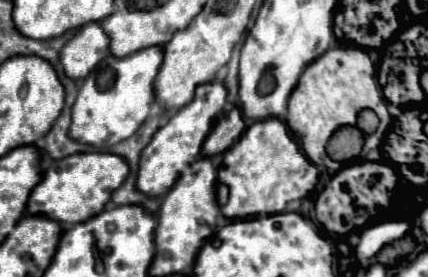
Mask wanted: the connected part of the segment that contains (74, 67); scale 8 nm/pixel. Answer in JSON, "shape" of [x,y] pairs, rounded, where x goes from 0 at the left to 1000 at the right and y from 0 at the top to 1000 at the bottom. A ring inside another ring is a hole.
{"shape":[[[234,83],[196,90],[145,177],[140,220],[168,285],[196,285],[257,191],[257,134]]]}

